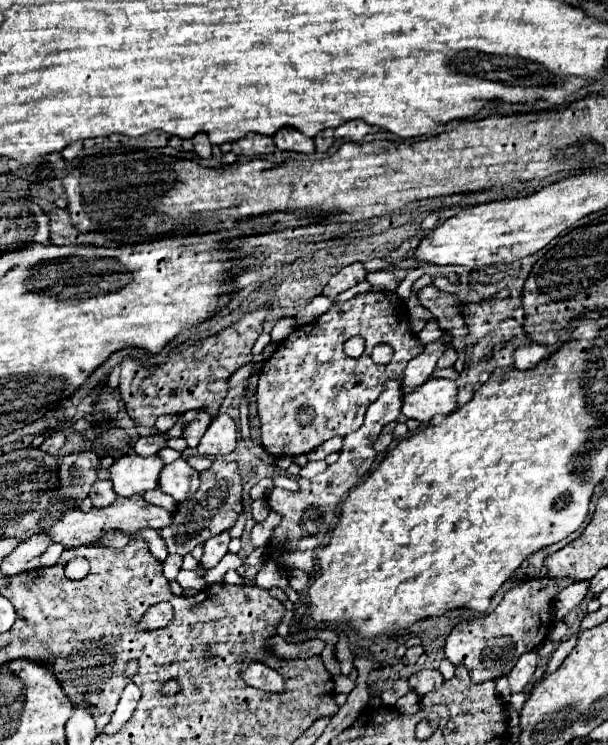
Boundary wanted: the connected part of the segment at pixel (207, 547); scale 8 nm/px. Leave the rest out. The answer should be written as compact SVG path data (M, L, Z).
M222 532L222 534L214 536L212 540L206 540L204 542L204 556L200 560L200 566L206 568L206 570L214 568L222 560L222 556L228 552L228 542L230 542L228 532Z

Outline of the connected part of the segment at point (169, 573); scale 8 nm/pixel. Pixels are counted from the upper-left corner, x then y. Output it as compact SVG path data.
M170 554L166 560L164 560L164 576L172 582L176 580L176 574L180 572L180 556L176 554Z

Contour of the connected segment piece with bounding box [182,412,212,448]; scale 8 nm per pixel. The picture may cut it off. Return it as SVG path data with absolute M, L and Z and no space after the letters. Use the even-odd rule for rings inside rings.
M198 412L198 414L196 414L196 418L184 426L182 438L188 442L188 446L190 446L190 448L196 448L196 446L198 446L200 438L204 436L206 428L210 426L210 422L212 422L212 418L208 416L208 412Z

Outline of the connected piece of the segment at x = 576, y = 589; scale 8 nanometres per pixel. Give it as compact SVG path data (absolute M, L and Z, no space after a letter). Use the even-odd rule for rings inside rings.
M574 582L568 588L564 588L554 598L554 616L556 620L562 620L572 608L576 608L588 592L588 582Z

